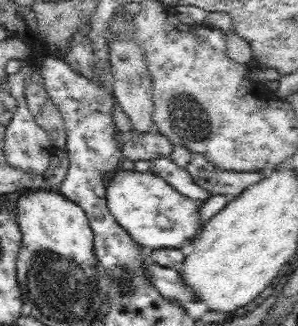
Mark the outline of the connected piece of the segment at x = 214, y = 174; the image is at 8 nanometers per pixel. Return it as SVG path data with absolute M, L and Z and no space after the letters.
M190 152L190 160L185 168L199 187L207 189L210 194L225 195L229 202L270 172L267 169L243 172L219 169L212 165L205 154L199 152Z

